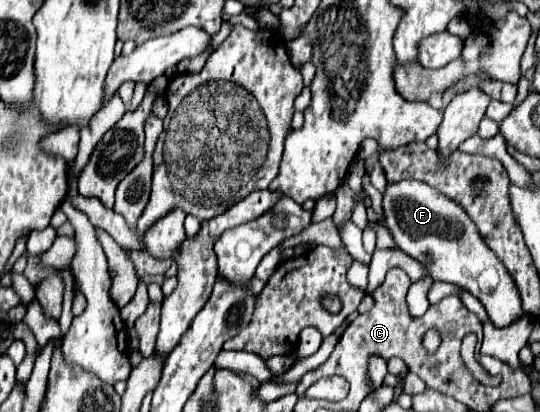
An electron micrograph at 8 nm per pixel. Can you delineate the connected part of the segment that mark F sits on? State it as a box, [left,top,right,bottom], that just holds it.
[382,181,524,329]

